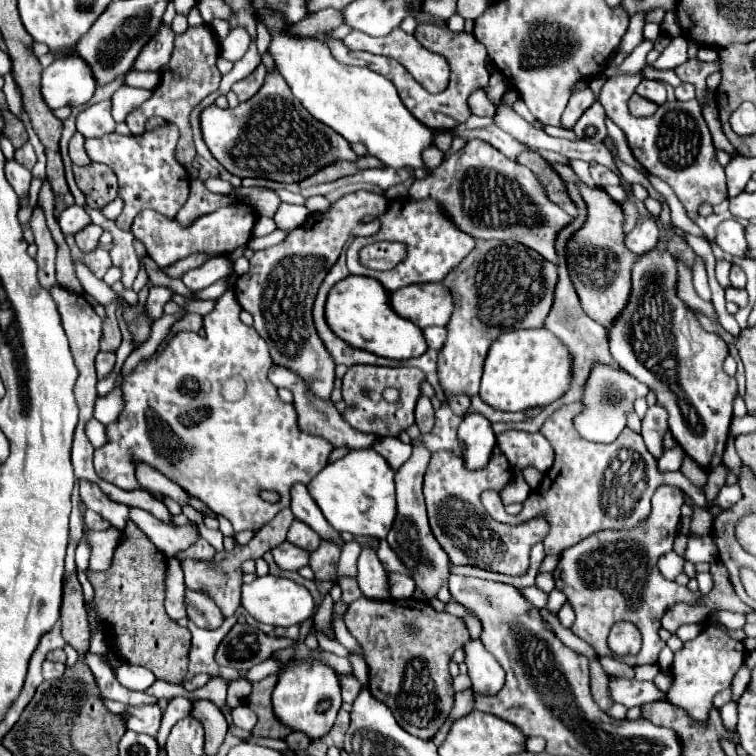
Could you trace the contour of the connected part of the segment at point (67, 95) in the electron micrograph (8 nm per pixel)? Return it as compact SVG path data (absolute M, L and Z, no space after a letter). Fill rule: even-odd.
M76 55L58 59L42 71L42 97L50 109L84 105L94 95L94 89L96 81L88 65Z

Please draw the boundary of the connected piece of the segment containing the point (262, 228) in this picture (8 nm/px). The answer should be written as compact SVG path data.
M259 216L254 225L253 235L256 237L262 237L270 234L276 229L277 227L273 218Z

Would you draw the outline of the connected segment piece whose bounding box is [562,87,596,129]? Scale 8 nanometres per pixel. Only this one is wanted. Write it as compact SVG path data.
M584 87L584 89L576 91L576 93L570 97L568 107L566 107L564 115L562 115L562 125L564 125L566 129L572 129L574 123L580 119L580 115L582 115L594 101L596 101L596 97L594 97L594 93L592 93L590 87Z

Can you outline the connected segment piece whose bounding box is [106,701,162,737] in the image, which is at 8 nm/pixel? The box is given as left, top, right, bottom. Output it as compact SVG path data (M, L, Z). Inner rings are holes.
M106 701L106 707L112 713L126 713L126 725L130 731L136 733L146 733L156 737L158 729L160 729L160 719L162 713L158 709L158 705L122 705L116 701Z

